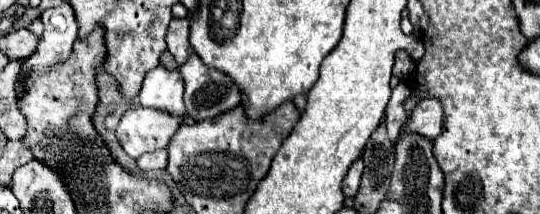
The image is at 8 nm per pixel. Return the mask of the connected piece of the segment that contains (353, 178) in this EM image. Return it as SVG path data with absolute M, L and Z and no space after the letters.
M358 157L352 165L350 165L350 171L342 183L342 191L346 197L356 197L358 193L358 187L360 187L360 177L362 177L362 169L364 169L364 163L362 159Z

